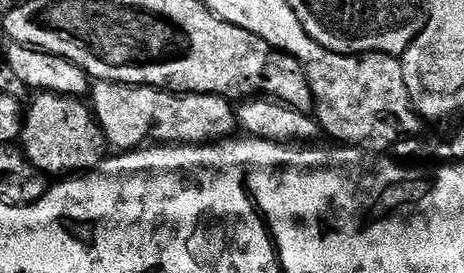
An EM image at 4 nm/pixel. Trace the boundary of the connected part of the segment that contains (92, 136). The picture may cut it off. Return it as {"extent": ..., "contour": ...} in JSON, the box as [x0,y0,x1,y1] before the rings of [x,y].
{"extent":[20,92,108,179],"contour":[[[39,92],[35,97],[38,98],[25,106],[22,119],[20,152],[23,158],[50,179],[85,175],[97,169],[108,156],[108,146],[91,106],[77,97],[61,97],[55,93]]]}

